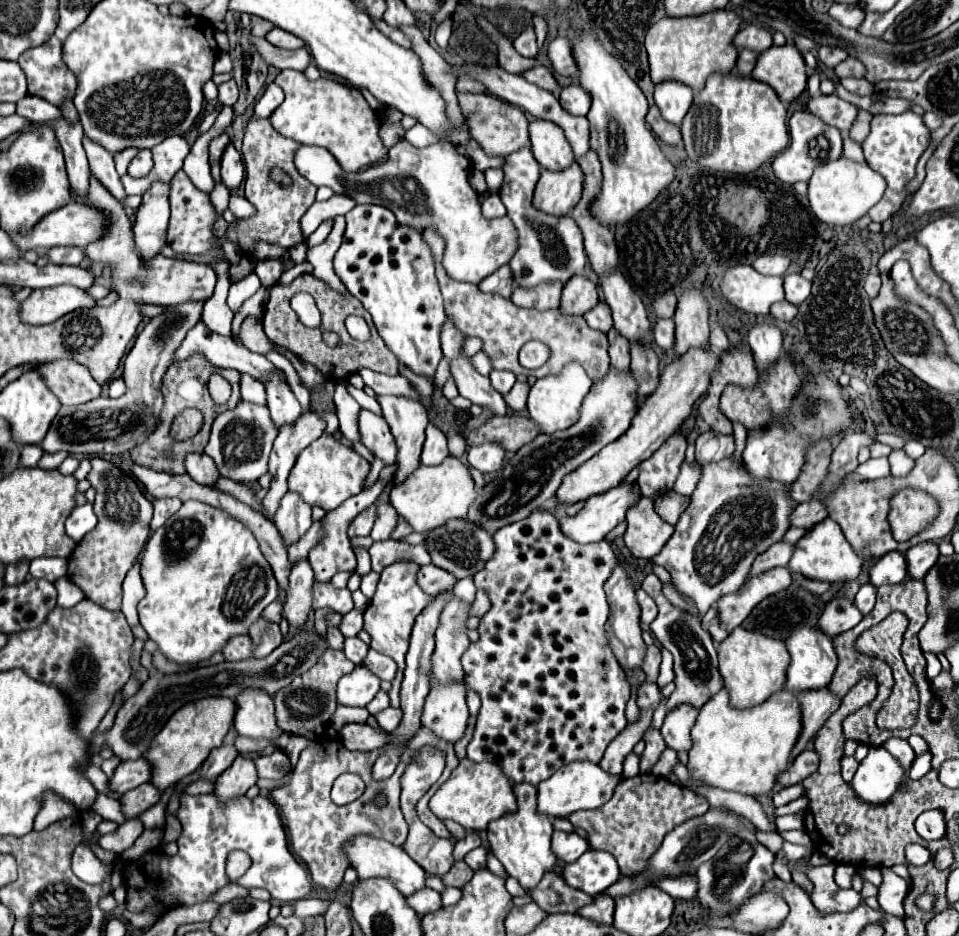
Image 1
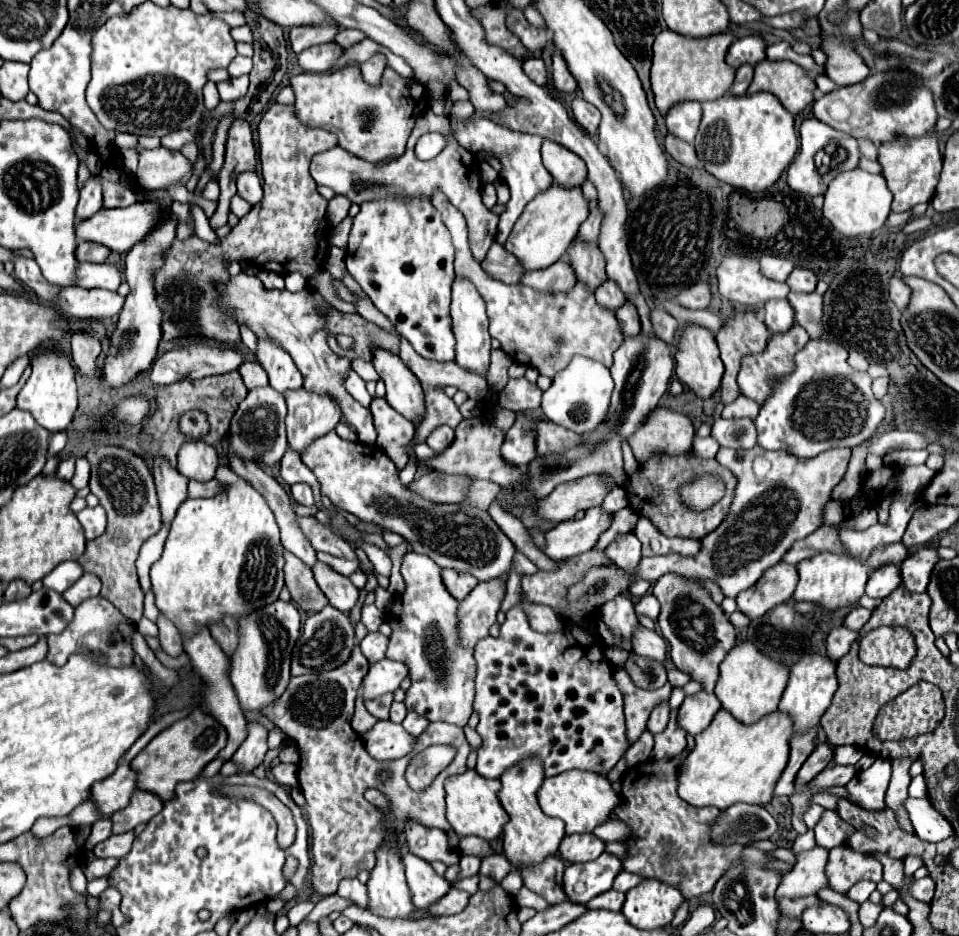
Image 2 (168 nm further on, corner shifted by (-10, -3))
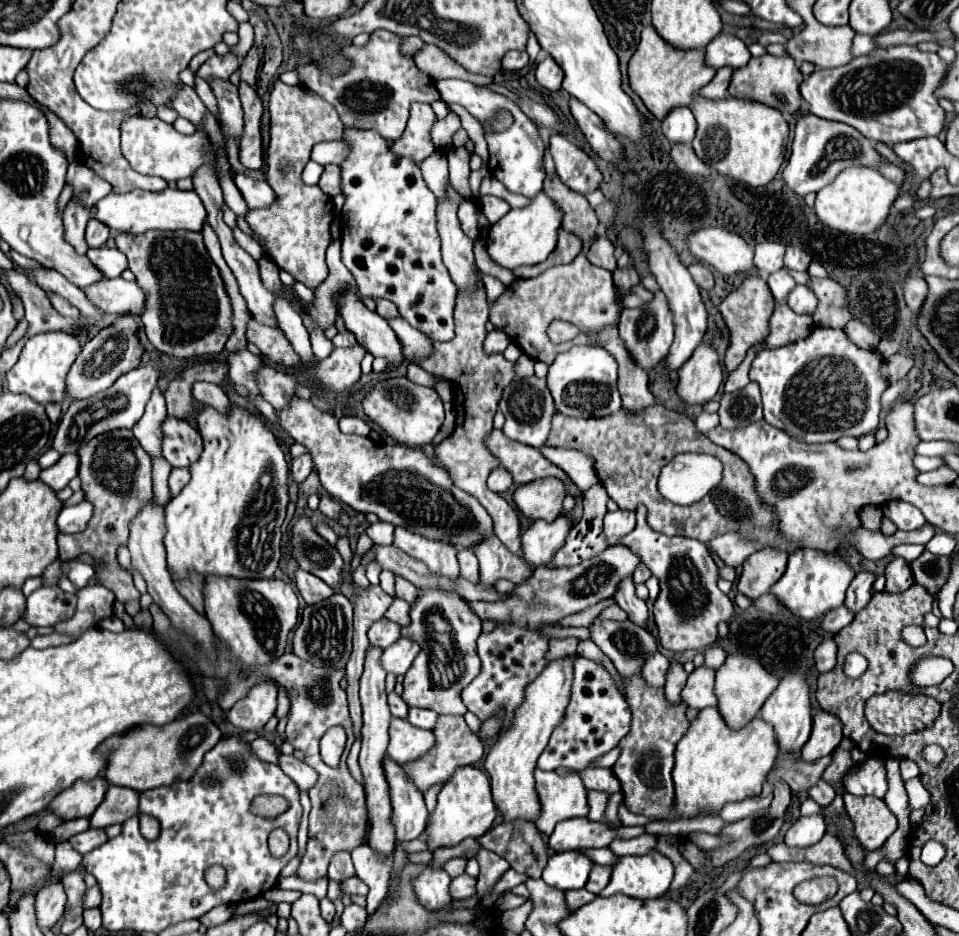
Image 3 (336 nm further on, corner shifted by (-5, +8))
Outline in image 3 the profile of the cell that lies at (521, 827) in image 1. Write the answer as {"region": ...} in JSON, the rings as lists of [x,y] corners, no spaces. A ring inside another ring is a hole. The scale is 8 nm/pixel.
{"region":[[[563,657],[551,661],[551,665],[527,687],[525,701],[515,713],[515,721],[503,737],[497,737],[491,753],[485,759],[485,771],[491,779],[493,801],[497,809],[503,813],[503,821],[531,821],[535,823],[541,817],[541,801],[535,791],[533,769],[537,765],[537,757],[543,753],[551,729],[561,721],[563,709],[567,707],[567,697],[571,691],[571,659]]]}

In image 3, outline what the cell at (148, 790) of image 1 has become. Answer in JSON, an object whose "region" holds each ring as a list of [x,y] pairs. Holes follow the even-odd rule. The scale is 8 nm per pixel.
{"region":[[[109,787],[107,797],[91,815],[91,827],[105,829],[113,823],[123,823],[139,813],[139,793],[129,787]]]}

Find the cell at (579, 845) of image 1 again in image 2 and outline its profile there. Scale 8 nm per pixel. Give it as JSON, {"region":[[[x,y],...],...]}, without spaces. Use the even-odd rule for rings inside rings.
{"region":[[[570,834],[562,838],[558,852],[566,862],[590,862],[604,852],[604,846],[606,844],[594,834]]]}

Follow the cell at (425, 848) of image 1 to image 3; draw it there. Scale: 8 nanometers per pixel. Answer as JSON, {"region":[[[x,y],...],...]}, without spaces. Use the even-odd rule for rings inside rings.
{"region":[[[385,757],[385,777],[391,789],[391,805],[393,805],[393,821],[397,827],[399,841],[417,839],[427,827],[427,809],[423,795],[415,789],[415,785],[403,775],[401,767],[395,761]]]}

